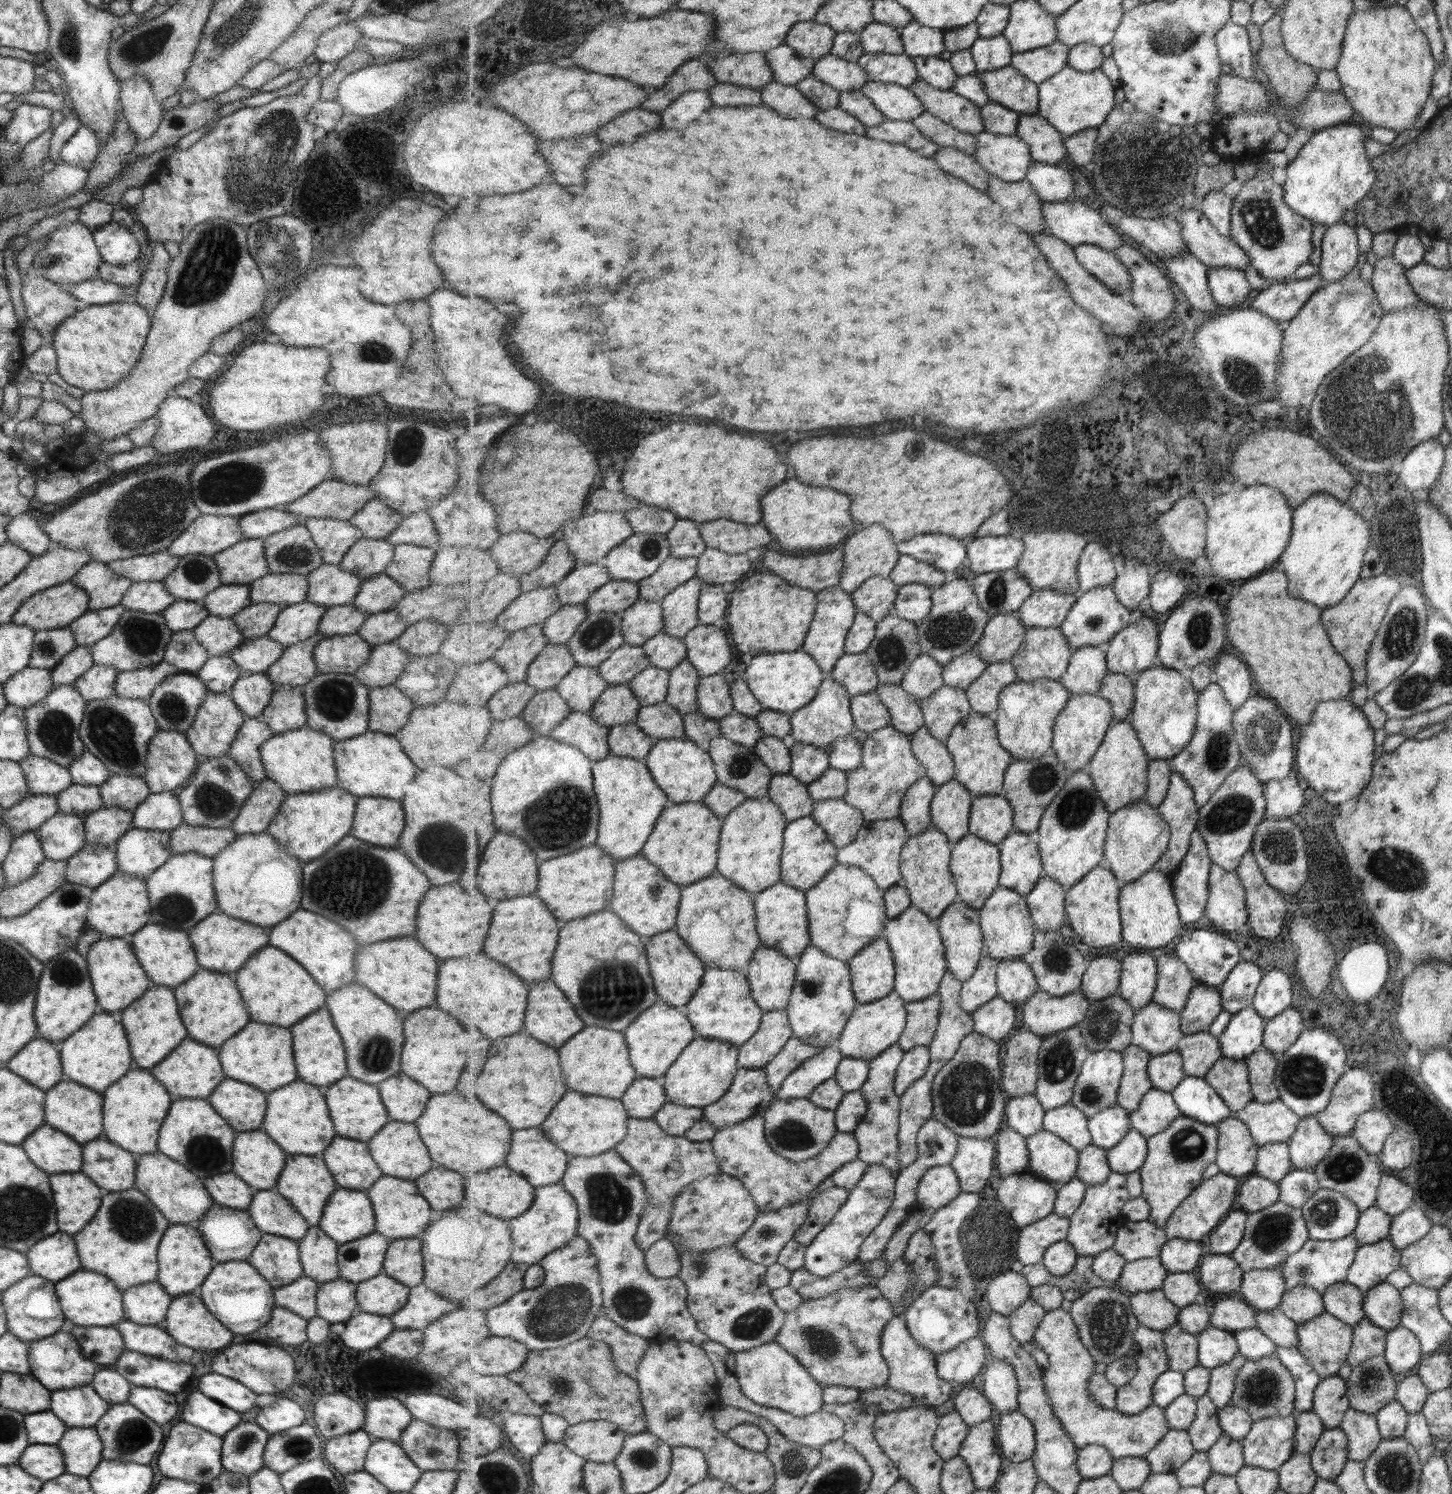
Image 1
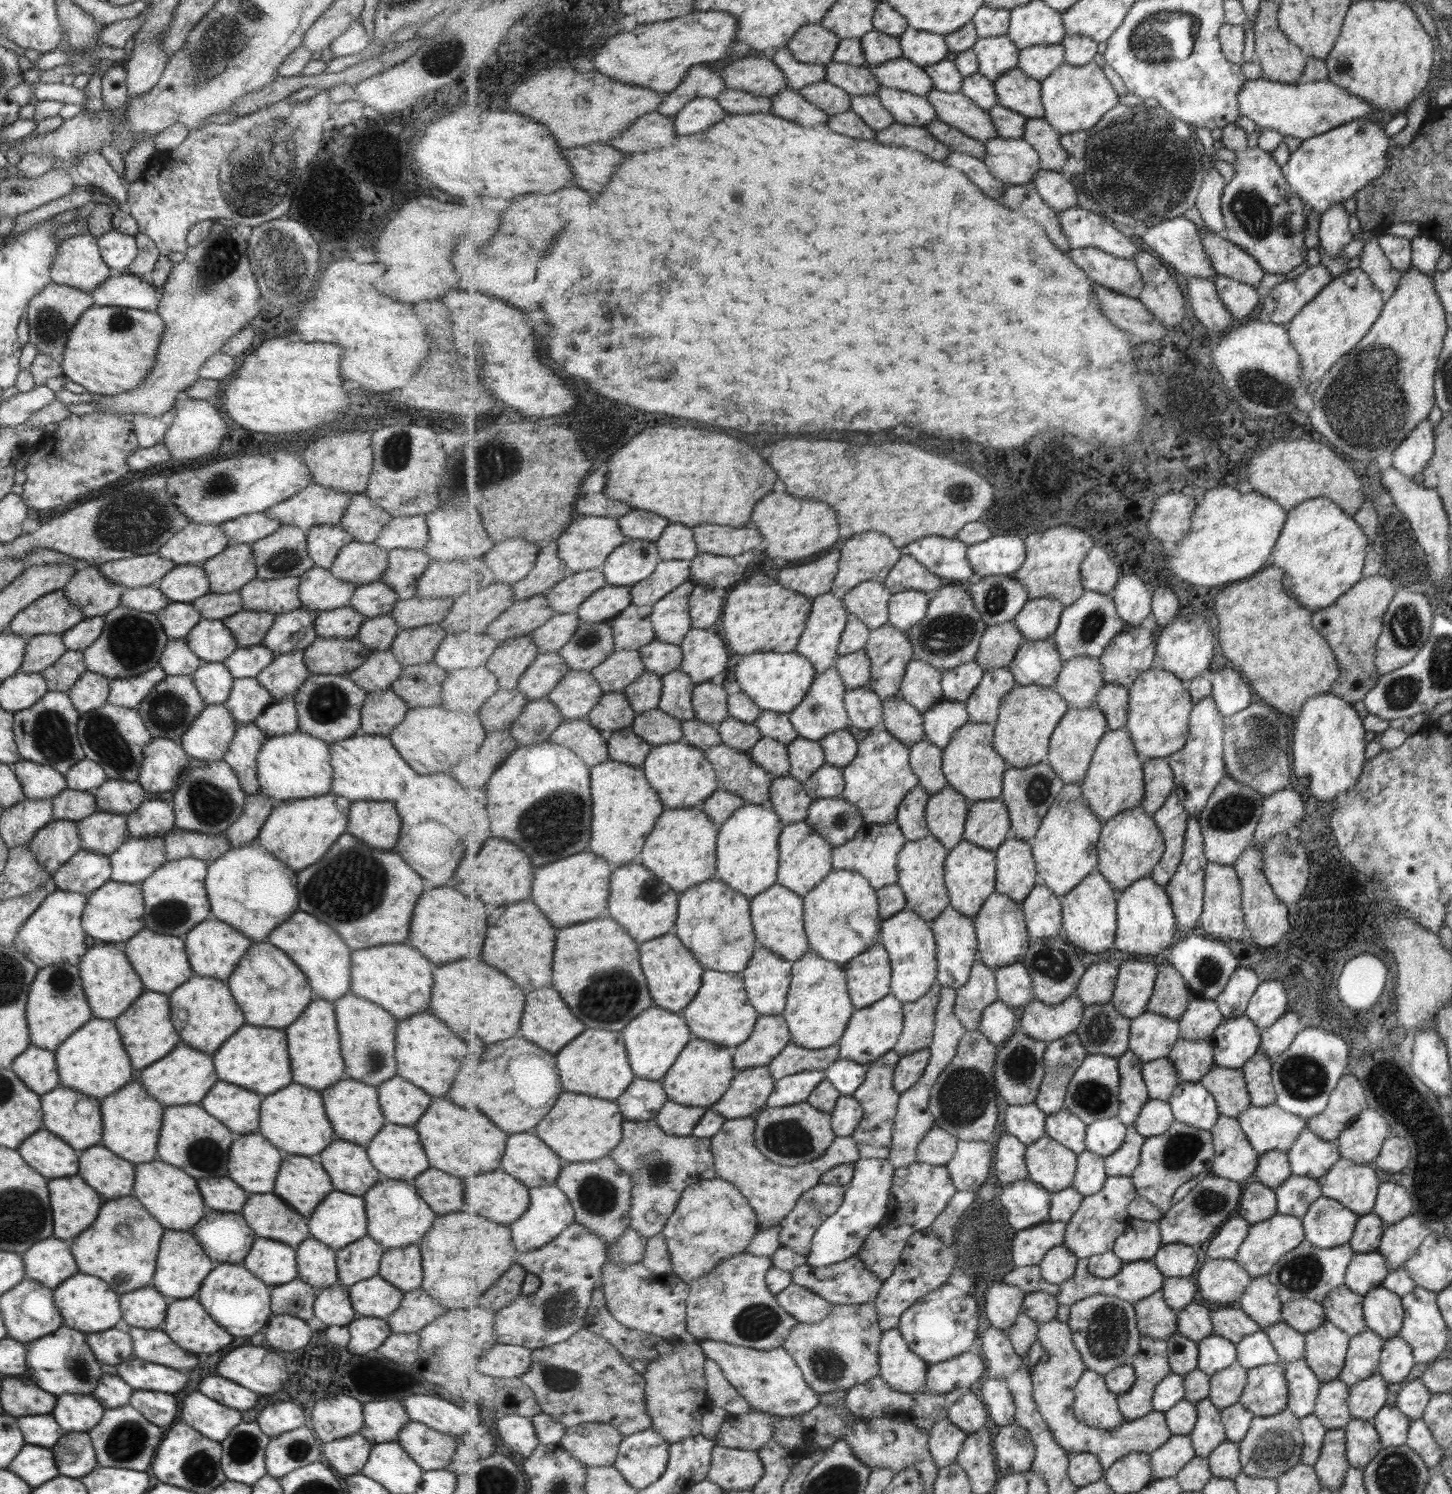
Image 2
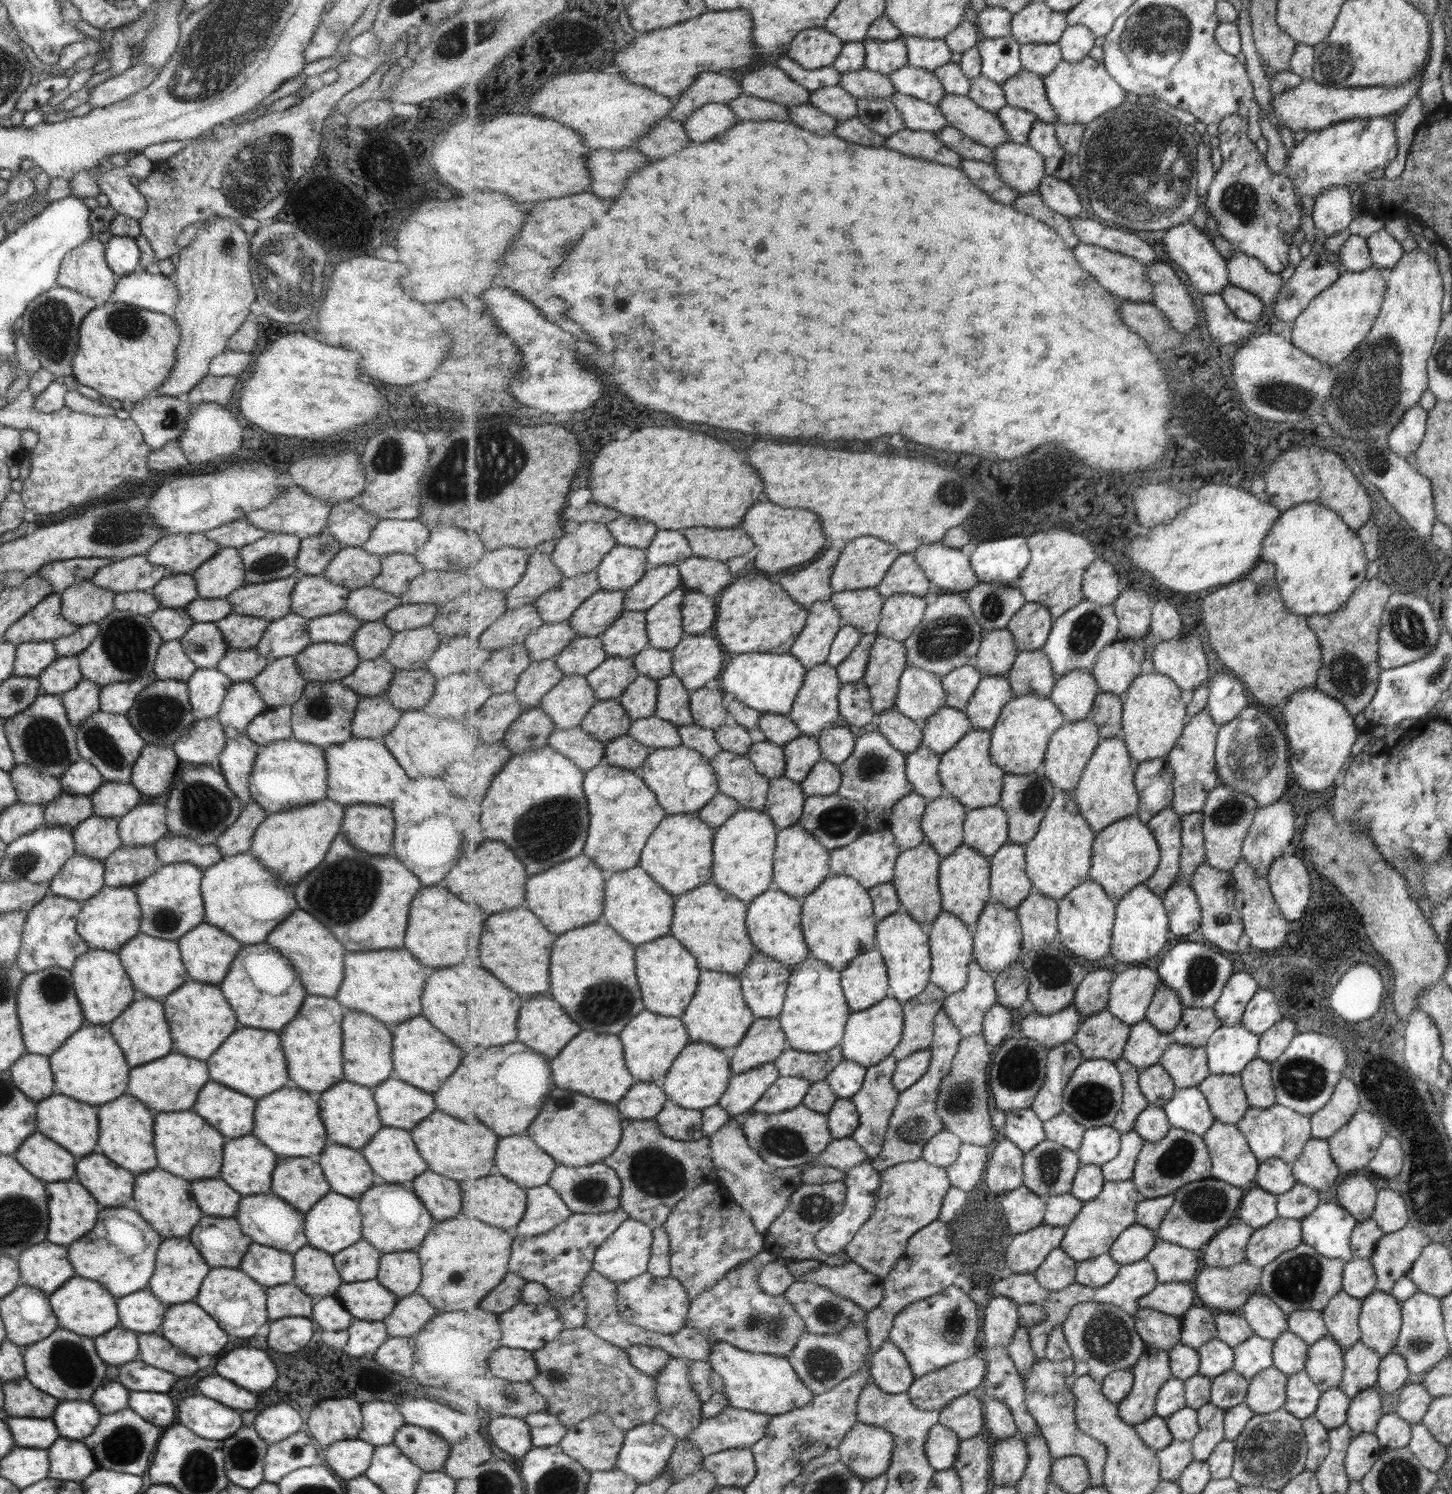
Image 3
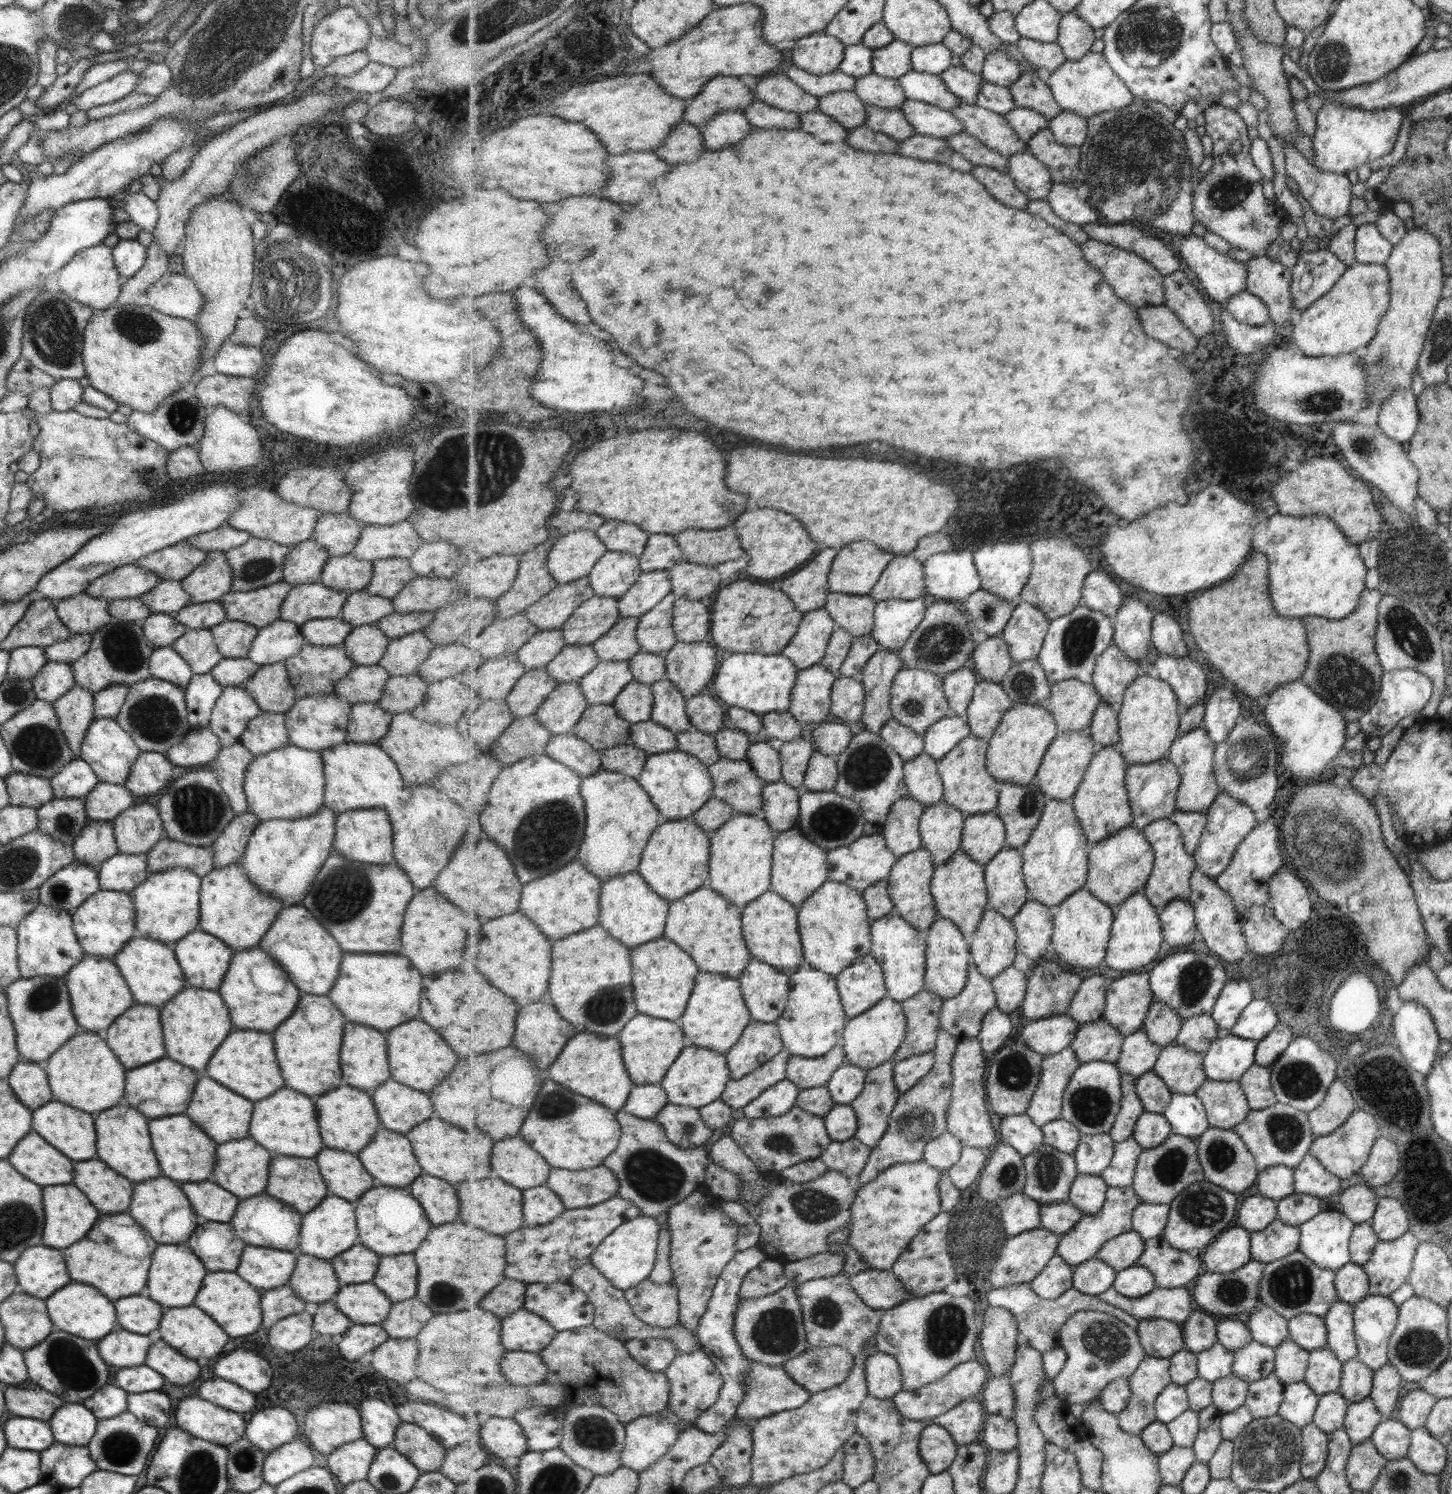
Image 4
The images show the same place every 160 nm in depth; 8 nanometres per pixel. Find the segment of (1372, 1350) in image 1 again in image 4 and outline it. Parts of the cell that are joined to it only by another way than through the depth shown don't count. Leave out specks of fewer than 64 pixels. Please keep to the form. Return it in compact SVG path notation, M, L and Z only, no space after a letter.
M1353 1358L1342 1364L1340 1383L1336 1392L1339 1393L1347 1404L1359 1402L1369 1396L1372 1385L1373 1371Z

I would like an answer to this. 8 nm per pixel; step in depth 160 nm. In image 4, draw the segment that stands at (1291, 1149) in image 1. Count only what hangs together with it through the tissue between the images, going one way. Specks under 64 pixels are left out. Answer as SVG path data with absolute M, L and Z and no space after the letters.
M1306 1153L1299 1165L1291 1168L1294 1172L1295 1192L1310 1194L1318 1199L1331 1196L1339 1188L1340 1178L1327 1172L1315 1156Z

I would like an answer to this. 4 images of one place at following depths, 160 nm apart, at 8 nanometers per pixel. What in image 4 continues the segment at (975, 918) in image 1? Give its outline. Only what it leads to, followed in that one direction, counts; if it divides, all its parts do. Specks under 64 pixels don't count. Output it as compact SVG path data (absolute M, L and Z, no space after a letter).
M937 918L927 931L925 989L944 999L955 998L968 985L968 970L974 964L970 943L960 927L948 918Z

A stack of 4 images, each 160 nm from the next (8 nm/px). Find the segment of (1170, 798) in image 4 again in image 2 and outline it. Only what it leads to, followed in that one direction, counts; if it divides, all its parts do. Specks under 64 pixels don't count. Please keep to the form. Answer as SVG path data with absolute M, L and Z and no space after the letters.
M1166 758L1144 759L1146 795L1141 806L1147 815L1154 816L1171 797L1176 779Z

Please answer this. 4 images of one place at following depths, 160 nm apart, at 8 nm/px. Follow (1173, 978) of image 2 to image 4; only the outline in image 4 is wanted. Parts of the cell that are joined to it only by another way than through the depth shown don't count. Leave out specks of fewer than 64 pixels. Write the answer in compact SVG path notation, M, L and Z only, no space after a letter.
M1155 1000L1145 1020L1143 1029L1153 1042L1163 1048L1175 1043L1184 1025L1183 1018L1164 1002Z

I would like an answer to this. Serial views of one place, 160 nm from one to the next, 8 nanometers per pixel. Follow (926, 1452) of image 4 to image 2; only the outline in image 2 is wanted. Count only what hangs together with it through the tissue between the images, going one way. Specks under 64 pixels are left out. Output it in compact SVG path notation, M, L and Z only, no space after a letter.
M944 1417L930 1430L929 1448L939 1468L956 1462L968 1434L950 1418Z

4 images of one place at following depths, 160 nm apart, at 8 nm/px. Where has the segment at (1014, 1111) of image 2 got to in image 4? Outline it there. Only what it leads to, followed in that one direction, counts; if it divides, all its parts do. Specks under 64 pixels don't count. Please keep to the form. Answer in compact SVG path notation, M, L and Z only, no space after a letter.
M1027 1113L1000 1118L999 1132L1002 1142L1014 1146L1025 1157L1045 1143L1044 1130Z

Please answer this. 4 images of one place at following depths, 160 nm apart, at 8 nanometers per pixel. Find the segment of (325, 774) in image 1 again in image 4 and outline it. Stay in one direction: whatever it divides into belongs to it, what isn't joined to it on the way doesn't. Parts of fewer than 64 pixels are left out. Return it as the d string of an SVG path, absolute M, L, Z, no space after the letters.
M289 744L287 747L273 750L261 756L256 756L254 757L254 760L245 769L242 791L245 794L247 811L251 814L254 814L259 821L273 820L275 818L277 820L293 820L295 818L305 818L306 816L311 816L312 814L315 814L323 805L324 774L320 753L317 751L302 750Z

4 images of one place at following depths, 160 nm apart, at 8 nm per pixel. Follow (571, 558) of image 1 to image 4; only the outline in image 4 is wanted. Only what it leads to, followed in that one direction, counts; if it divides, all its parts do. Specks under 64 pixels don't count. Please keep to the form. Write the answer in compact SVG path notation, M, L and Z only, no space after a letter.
M551 538L520 556L519 574L514 585L497 600L499 618L525 613L531 605L535 605L556 588L558 582L549 570L548 558L557 542L555 538Z

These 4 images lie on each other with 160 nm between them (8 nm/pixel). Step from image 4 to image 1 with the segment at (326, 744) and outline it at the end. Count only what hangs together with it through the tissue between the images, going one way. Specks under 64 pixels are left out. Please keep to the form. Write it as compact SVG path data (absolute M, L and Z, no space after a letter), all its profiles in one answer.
M318 673L301 687L305 726L327 735L333 741L357 737L368 730L368 687L363 686L353 675Z

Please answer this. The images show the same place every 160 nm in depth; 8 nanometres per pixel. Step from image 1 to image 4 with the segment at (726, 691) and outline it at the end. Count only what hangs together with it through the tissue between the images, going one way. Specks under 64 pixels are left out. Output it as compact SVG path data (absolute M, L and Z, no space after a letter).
M701 693L688 698L686 710L694 724L694 730L714 735L723 728L725 710L715 700L715 696Z

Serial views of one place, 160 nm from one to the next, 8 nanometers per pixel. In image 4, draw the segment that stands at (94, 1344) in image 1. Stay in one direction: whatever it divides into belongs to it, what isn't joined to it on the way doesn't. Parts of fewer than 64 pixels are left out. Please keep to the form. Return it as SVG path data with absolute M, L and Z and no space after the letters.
M116 1323L109 1334L96 1341L96 1348L106 1365L131 1368L145 1363L151 1344L147 1335L133 1334Z

